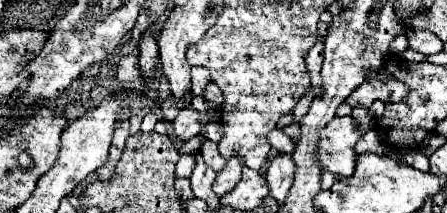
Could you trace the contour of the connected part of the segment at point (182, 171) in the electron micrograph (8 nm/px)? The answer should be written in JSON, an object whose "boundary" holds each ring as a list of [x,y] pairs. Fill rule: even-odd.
{"boundary":[[[194,153],[182,155],[176,165],[176,177],[190,177],[192,169],[194,169]]]}

